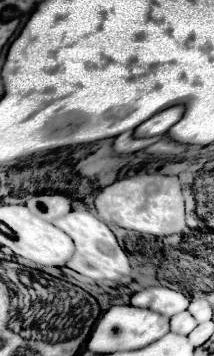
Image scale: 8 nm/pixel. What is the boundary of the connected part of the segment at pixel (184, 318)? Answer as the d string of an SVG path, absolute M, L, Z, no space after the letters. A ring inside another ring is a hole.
M182 311L170 319L170 331L178 335L188 335L196 327L194 317L188 311Z

